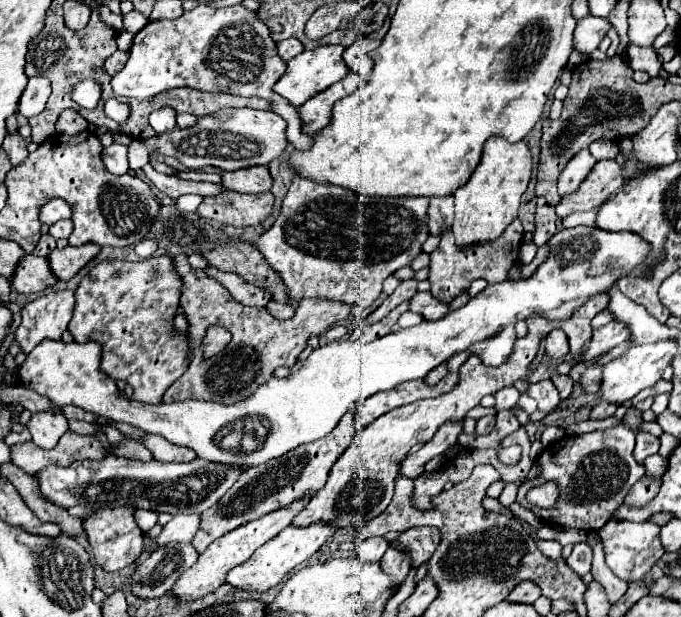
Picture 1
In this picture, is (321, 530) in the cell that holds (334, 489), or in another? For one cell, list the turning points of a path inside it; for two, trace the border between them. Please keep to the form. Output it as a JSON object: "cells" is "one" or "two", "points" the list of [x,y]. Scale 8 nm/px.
{"cells":"two","points":[[292,524],[306,526],[309,525],[311,522],[331,521],[335,526],[337,526],[337,528]]}

